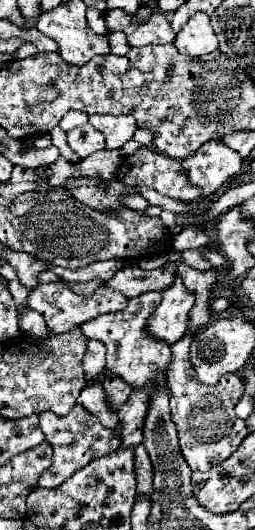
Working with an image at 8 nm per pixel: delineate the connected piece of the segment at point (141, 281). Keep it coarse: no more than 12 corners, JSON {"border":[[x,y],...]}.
{"border":[[123,265],[105,283],[127,299],[147,291],[165,291],[175,269],[143,271]]}

